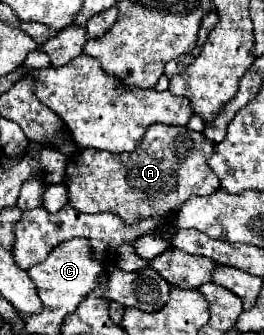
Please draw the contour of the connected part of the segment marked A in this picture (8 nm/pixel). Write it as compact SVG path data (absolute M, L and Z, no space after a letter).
M167 124L149 126L145 140L141 140L141 148L131 154L97 152L91 148L77 150L65 168L63 184L67 186L67 204L87 214L115 212L125 224L149 216L173 220L175 212L189 196L213 194L219 188L219 178L209 168L209 152L205 150L211 152L213 146L205 140L203 132Z

